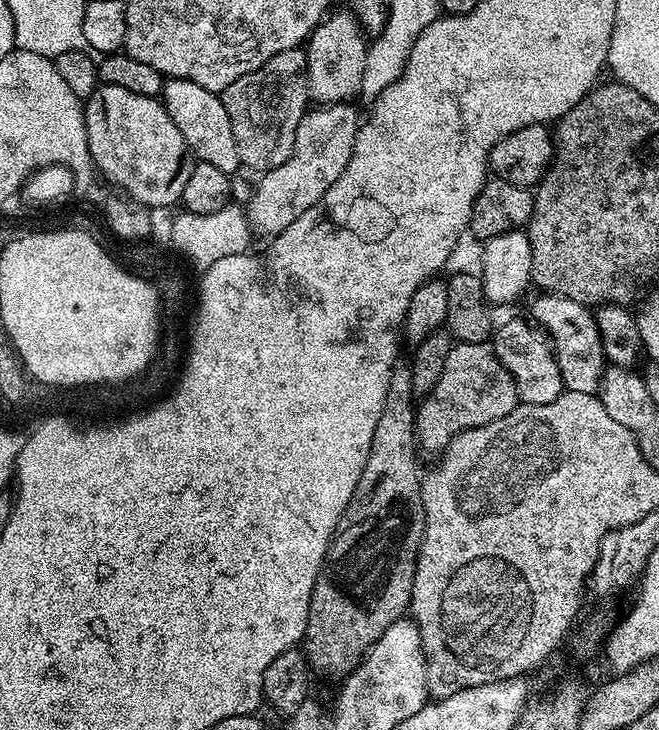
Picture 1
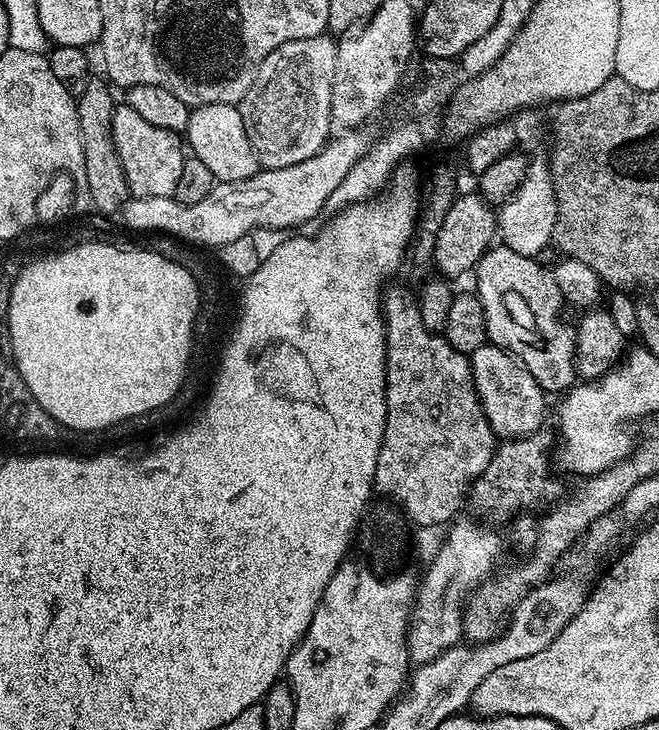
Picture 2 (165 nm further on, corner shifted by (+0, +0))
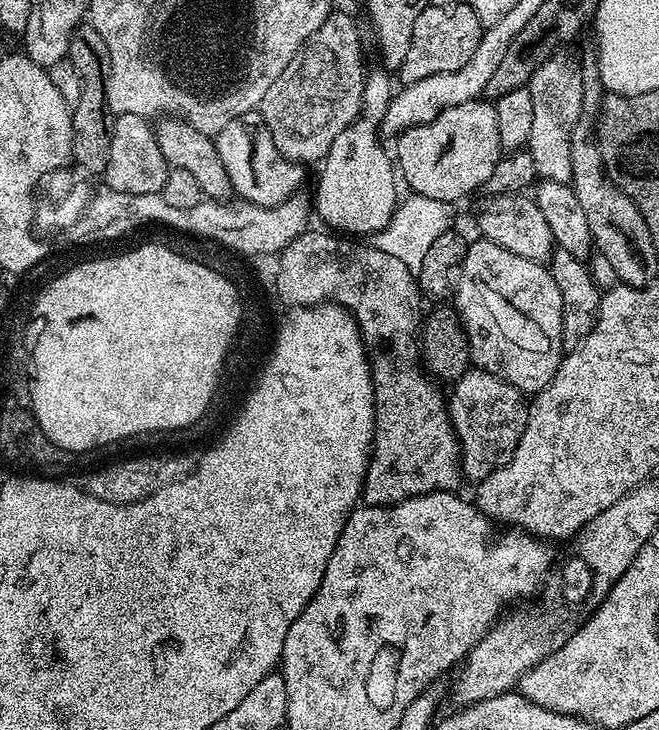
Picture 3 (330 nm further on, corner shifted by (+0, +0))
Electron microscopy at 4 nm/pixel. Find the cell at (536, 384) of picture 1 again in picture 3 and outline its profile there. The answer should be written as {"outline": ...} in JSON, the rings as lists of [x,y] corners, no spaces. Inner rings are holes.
{"outline":[[[475,366],[469,367],[468,372],[462,374],[462,378],[455,381],[451,388],[450,395],[447,397],[448,413],[452,419],[456,437],[460,440],[460,467],[467,479],[469,476],[472,482],[479,482],[500,469],[513,457],[514,450],[517,449],[518,442],[521,440],[522,431],[525,429],[528,404],[523,393],[516,387]]]}

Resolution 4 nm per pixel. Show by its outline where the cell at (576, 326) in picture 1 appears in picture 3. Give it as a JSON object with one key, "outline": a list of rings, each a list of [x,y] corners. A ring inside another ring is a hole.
{"outline":[[[477,239],[469,243],[464,255],[462,274],[454,297],[454,307],[468,335],[472,364],[516,387],[523,394],[541,392],[554,378],[562,359],[562,294],[551,271],[543,263],[519,257],[494,241]]]}

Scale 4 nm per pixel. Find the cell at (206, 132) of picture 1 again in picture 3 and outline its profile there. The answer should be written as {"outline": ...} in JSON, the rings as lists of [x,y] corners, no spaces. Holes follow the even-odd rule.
{"outline":[[[253,110],[241,119],[226,122],[226,126],[222,126],[222,130],[215,133],[214,139],[218,158],[222,160],[222,166],[226,168],[226,175],[230,177],[230,186],[233,193],[239,199],[269,208],[286,202],[290,197],[301,191],[300,183],[304,180],[305,165],[298,164],[294,160],[287,160],[278,150],[278,146],[274,146],[274,138],[270,138],[270,130],[260,116],[259,111]]]}

